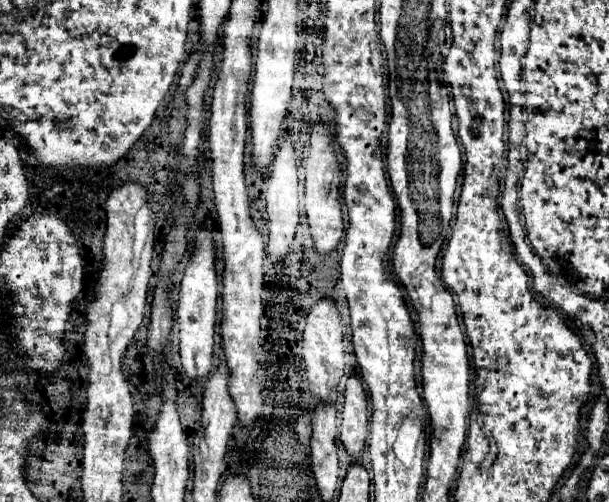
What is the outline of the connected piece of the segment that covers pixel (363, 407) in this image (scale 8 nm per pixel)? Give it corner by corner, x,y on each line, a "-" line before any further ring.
358,378
346,382
344,406
342,406
342,424
340,424
340,442
352,458
358,458
364,452
368,436
368,402
366,392

